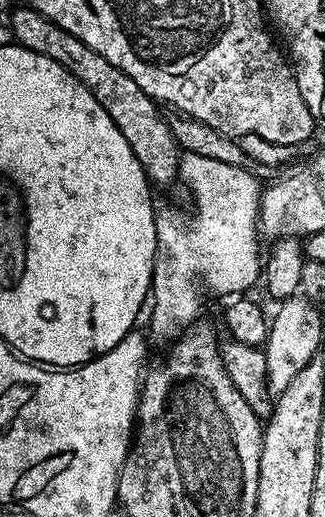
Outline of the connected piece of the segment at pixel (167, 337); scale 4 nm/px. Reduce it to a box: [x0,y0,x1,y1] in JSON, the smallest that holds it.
[148,153,261,343]

